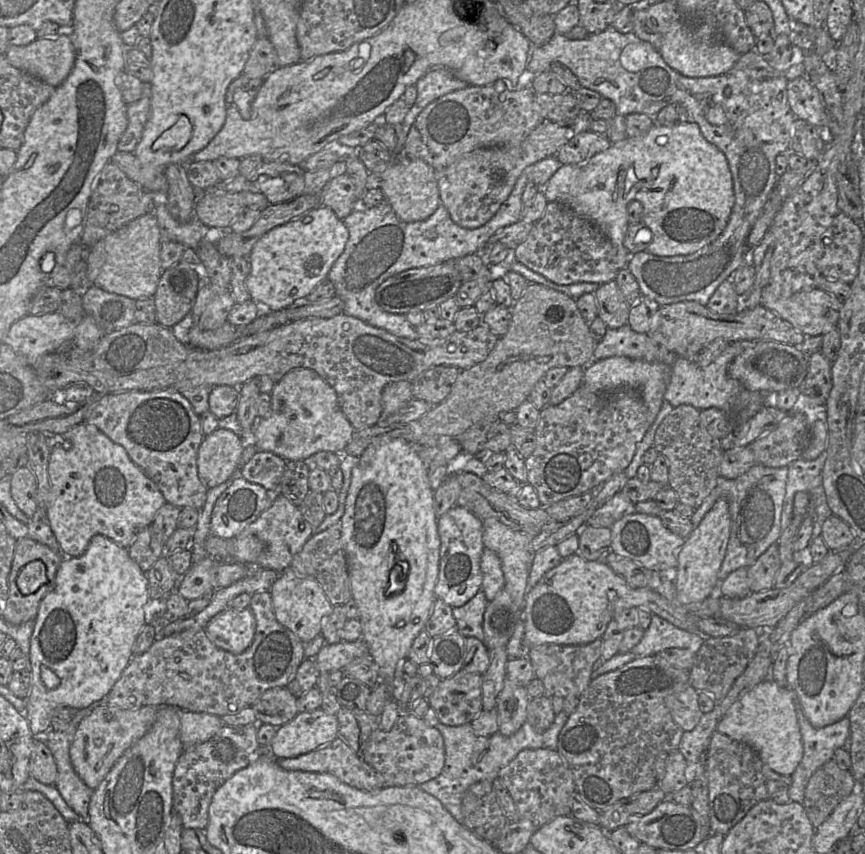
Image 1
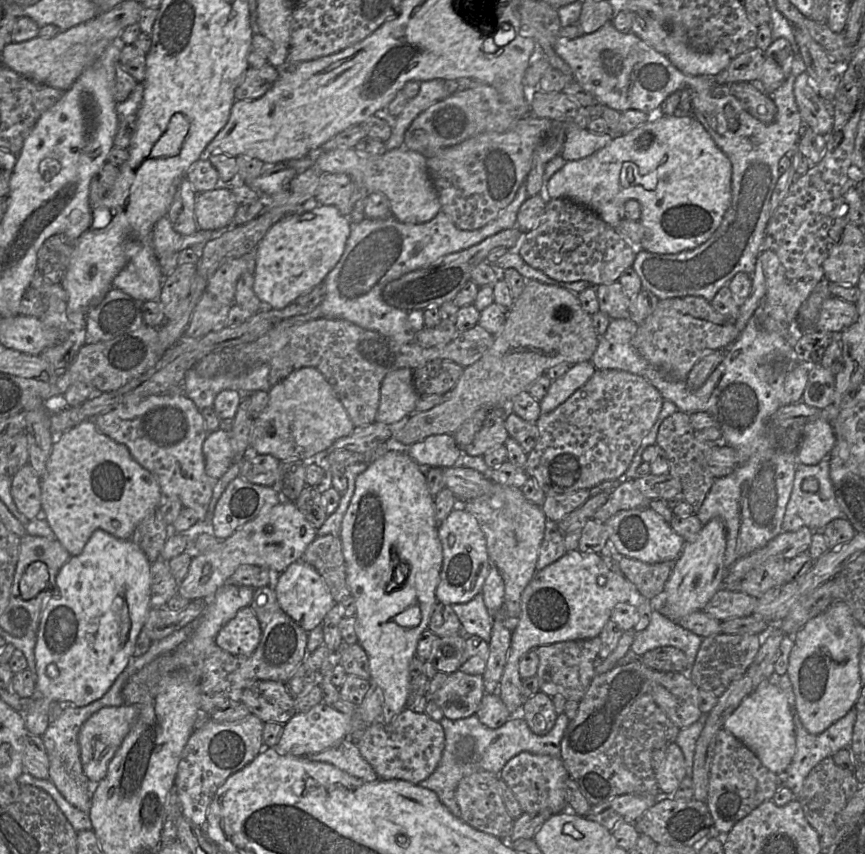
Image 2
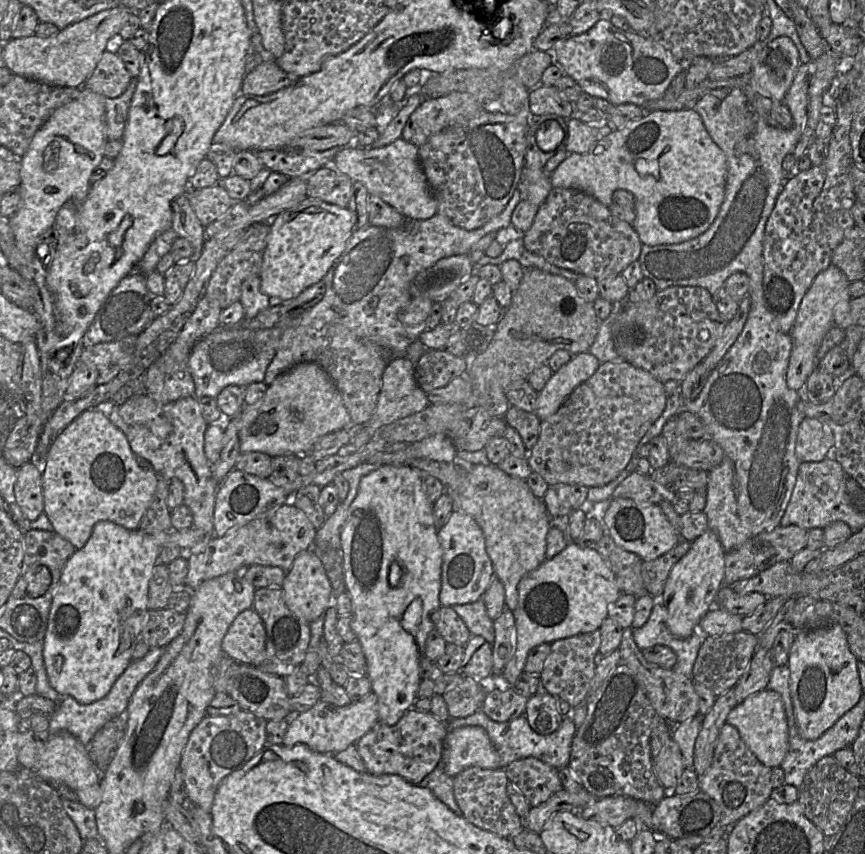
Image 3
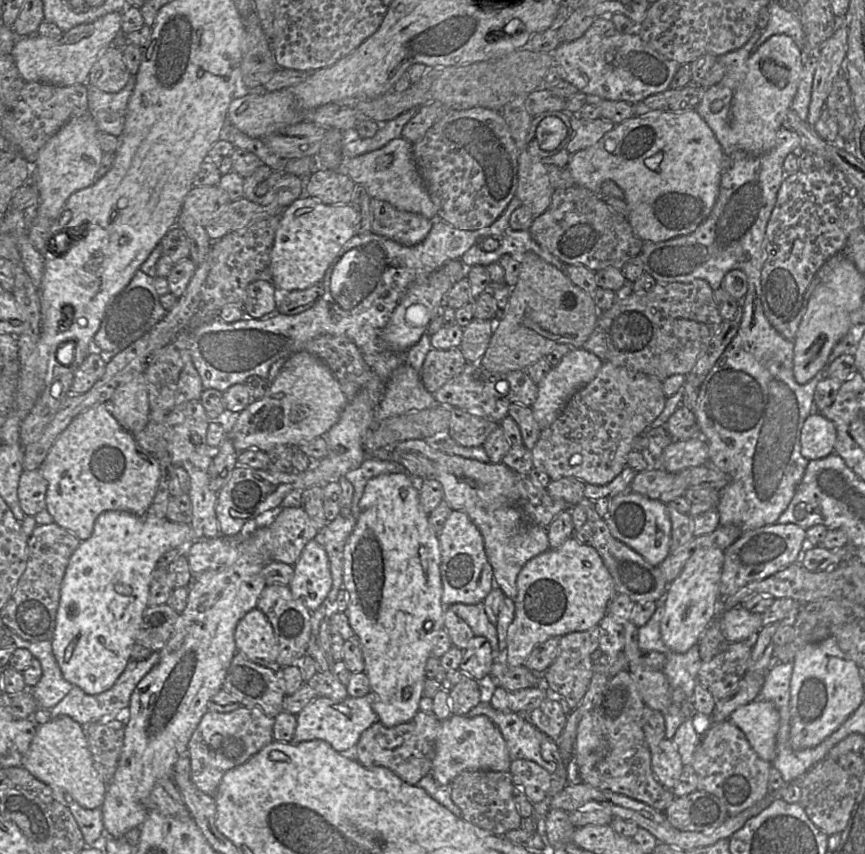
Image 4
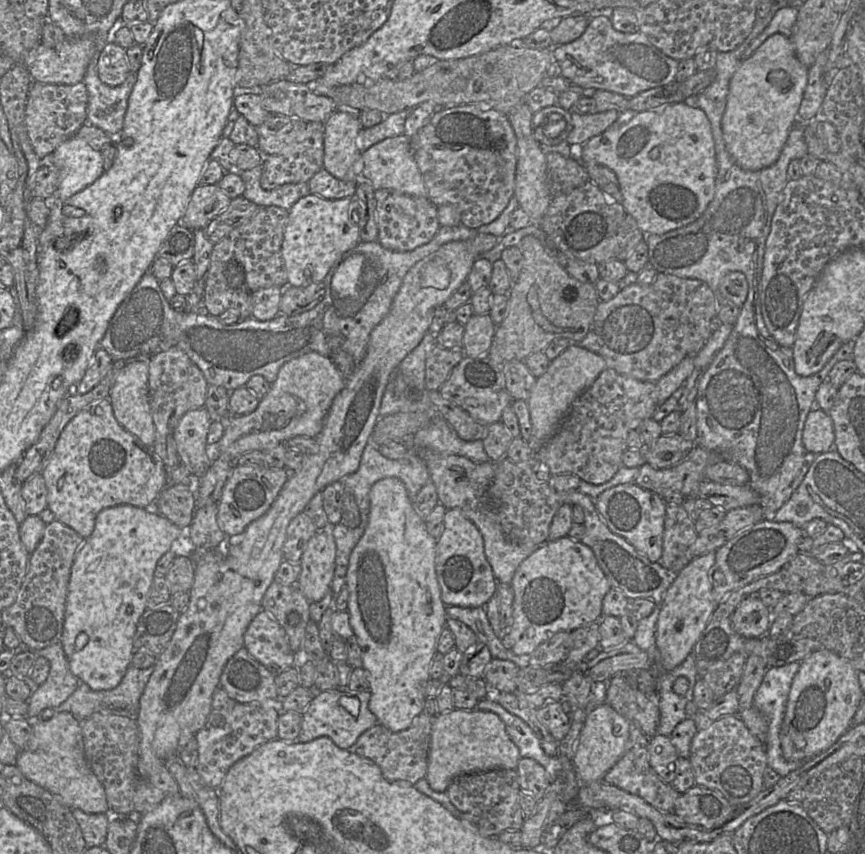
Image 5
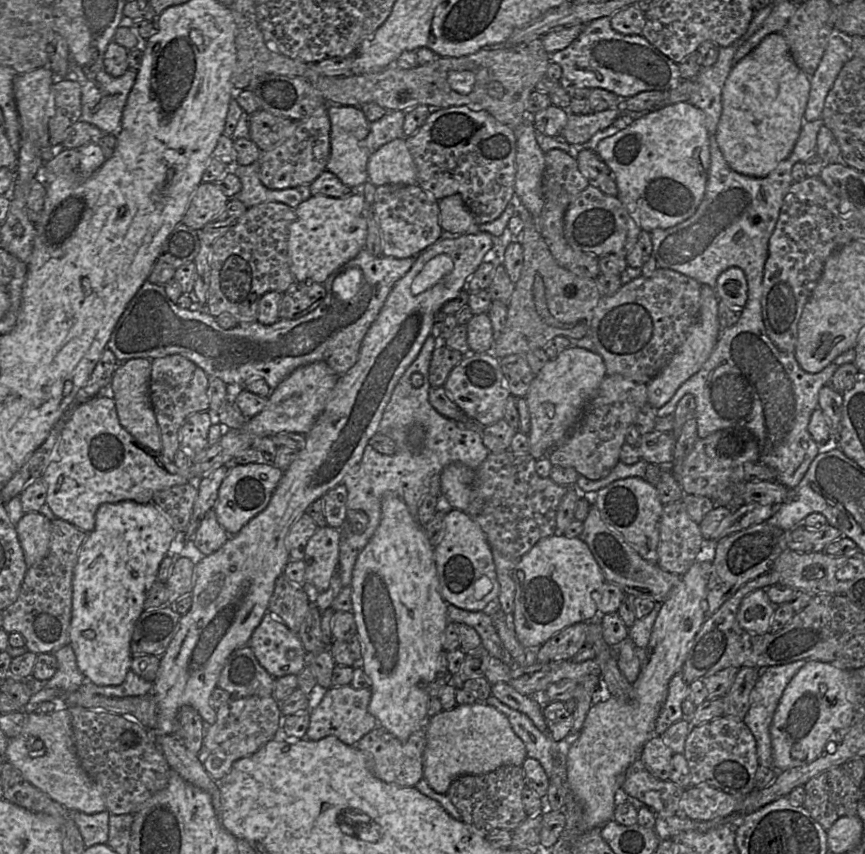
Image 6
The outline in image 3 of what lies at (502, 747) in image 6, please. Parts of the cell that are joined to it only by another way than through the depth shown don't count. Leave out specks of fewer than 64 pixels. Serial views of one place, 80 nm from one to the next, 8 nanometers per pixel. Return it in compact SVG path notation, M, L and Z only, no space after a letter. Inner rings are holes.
M465 726L448 731L442 753L444 772L454 778L468 767L501 769L499 755L486 730Z

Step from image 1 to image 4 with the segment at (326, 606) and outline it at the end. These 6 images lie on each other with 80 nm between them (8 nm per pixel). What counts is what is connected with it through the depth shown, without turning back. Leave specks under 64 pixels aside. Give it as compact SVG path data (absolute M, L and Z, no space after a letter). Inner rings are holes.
M310 540L295 563L294 576L289 583L292 595L301 599L314 612L326 599L332 588L330 562L325 549Z

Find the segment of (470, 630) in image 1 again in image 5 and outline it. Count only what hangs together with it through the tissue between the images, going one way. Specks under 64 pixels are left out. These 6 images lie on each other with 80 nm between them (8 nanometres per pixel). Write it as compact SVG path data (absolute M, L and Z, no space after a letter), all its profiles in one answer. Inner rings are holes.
M446 606L446 613L447 617L465 623L476 634L478 640L489 648L492 658L511 660L520 667L523 665L524 660L505 648L502 640L495 634L483 606L474 608Z

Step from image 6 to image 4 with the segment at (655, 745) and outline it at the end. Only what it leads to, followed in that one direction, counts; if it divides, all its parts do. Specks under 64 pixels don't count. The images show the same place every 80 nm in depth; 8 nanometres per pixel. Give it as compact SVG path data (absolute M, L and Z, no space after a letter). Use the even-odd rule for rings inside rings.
M664 738L651 749L651 765L655 778L666 788L673 790L682 772L683 764L677 745Z

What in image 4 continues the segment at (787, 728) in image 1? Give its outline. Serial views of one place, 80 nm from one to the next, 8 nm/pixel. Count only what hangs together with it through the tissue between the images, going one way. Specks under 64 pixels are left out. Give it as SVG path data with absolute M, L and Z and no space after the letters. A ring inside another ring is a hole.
M757 698L737 708L729 720L743 731L762 760L773 762L776 757L776 735L780 715L771 701Z

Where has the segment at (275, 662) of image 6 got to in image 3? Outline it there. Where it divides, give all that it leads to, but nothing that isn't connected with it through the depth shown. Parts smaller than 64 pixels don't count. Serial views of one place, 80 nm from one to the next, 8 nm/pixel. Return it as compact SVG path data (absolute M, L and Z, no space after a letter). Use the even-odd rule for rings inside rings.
M252 608L239 613L222 641L223 653L244 665L259 666L265 659L267 634L260 616Z

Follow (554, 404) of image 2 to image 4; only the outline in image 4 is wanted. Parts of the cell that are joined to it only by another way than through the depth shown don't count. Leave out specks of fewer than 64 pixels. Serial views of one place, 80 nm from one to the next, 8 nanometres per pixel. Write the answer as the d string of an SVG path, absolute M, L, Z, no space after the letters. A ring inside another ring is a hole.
M572 348L557 366L551 368L550 372L537 385L537 398L531 406L541 431L558 418L567 402L578 390L595 378L602 364L603 361L592 352L585 351L583 348Z

